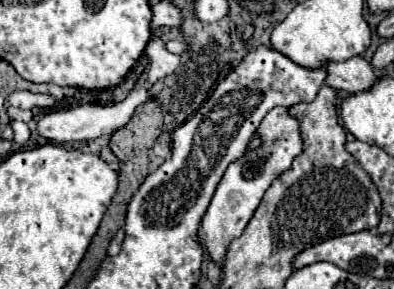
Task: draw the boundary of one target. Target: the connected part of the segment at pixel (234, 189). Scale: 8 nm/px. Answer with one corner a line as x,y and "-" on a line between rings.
273,107
265,115
265,119
259,123
255,135
259,137
261,145
257,149
247,149
241,159
233,161
227,167
227,171
211,199
211,205
201,221
201,231
203,231
207,251
211,253
211,257
215,259
217,265
223,263
227,245
235,237
239,237
243,233
243,229
247,227
247,223
251,221
251,217
253,217
255,209
259,207
261,197
269,189
269,185
291,167
291,163
297,155
303,153
303,137
301,137
299,119
293,117
287,107

